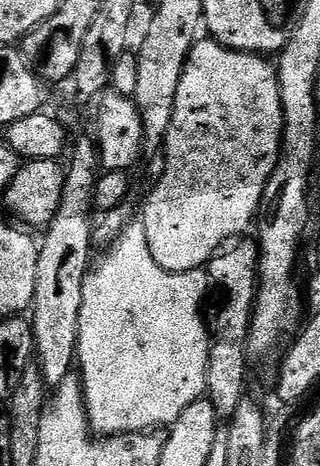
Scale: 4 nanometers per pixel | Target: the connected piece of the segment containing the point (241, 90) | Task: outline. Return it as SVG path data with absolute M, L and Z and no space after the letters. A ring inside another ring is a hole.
M200 40L193 45L184 65L182 80L178 80L178 96L174 96L170 128L162 139L164 175L161 176L160 183L149 192L148 199L144 202L144 215L142 215L144 231L146 232L146 244L150 244L150 256L154 256L154 260L161 268L175 274L185 274L188 270L207 267L209 260L216 257L221 247L240 236L235 236L235 234L242 233L252 221L252 225L257 221L258 211L261 209L264 200L264 189L280 159L284 109L280 99L280 82L276 79L277 67L273 63L271 66L268 63L271 61L259 54L244 54L241 50L232 50L228 46L223 46L221 42L207 41Z

